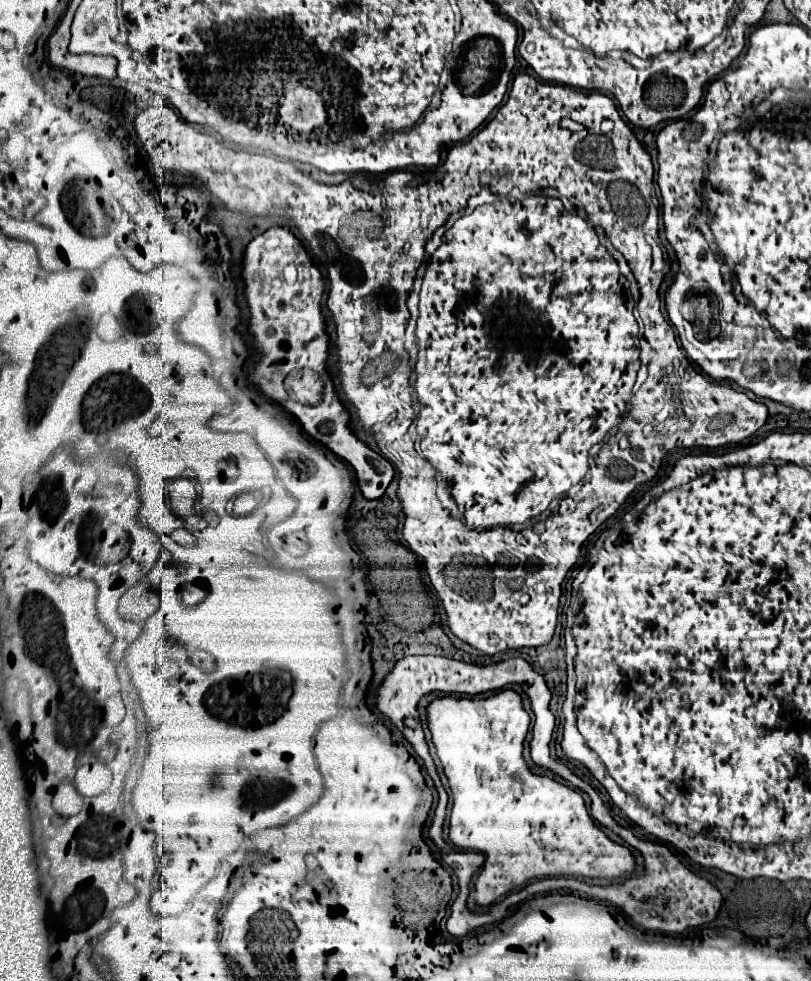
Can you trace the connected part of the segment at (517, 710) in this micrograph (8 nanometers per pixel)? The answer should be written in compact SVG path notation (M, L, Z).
M504 689L486 699L442 695L426 707L426 715L432 743L448 781L448 795L452 797L448 841L458 849L484 853L484 865L480 867L474 885L476 905L492 905L510 891L544 877L560 875L584 879L618 879L634 875L636 859L632 851L620 843L614 843L596 827L594 819L588 815L584 799L572 787L556 783L546 775L536 775L528 769L522 757L522 747L530 729L530 713L524 709L520 693L514 689Z

